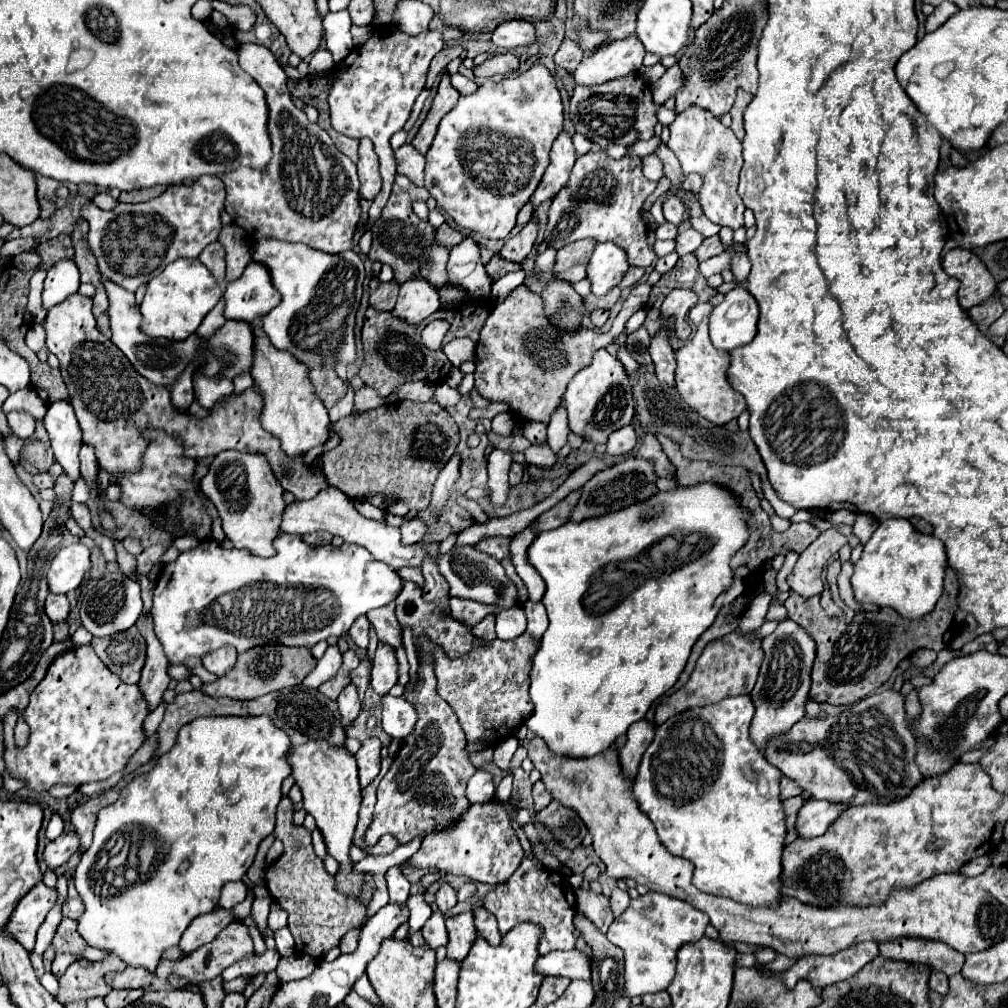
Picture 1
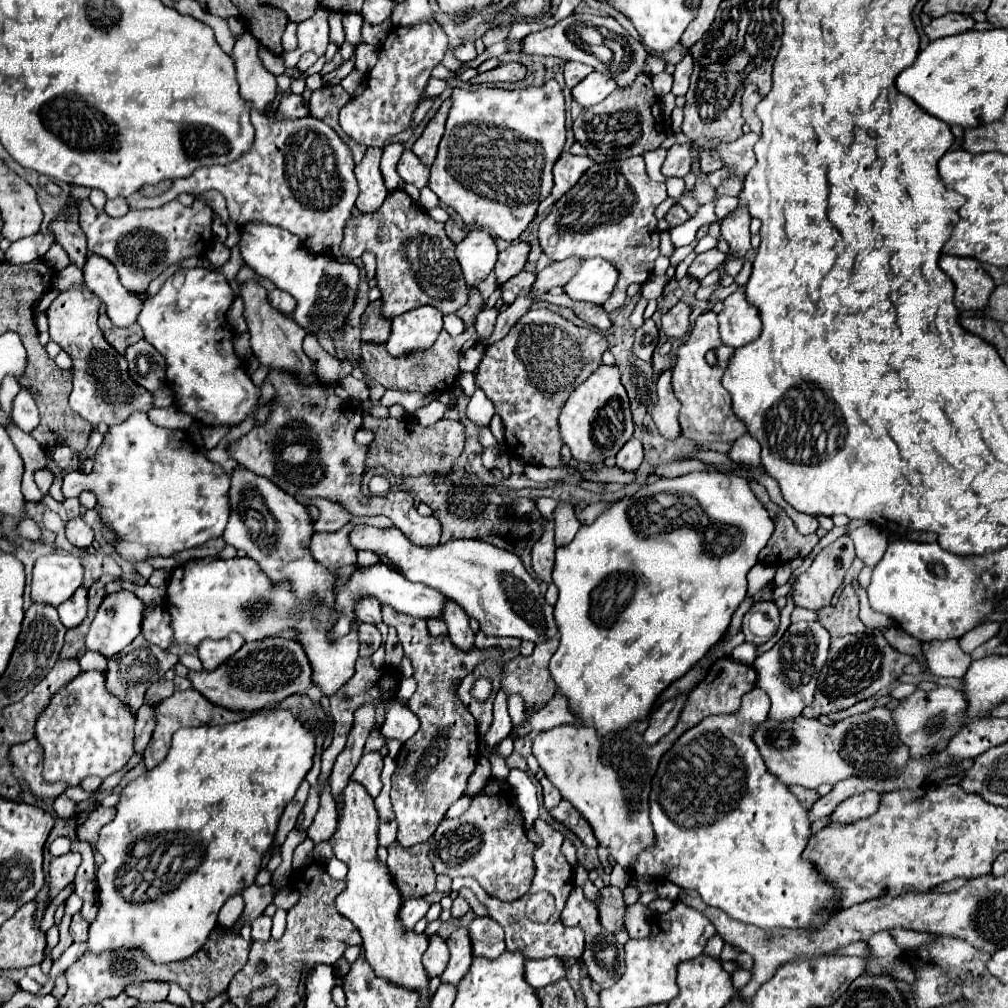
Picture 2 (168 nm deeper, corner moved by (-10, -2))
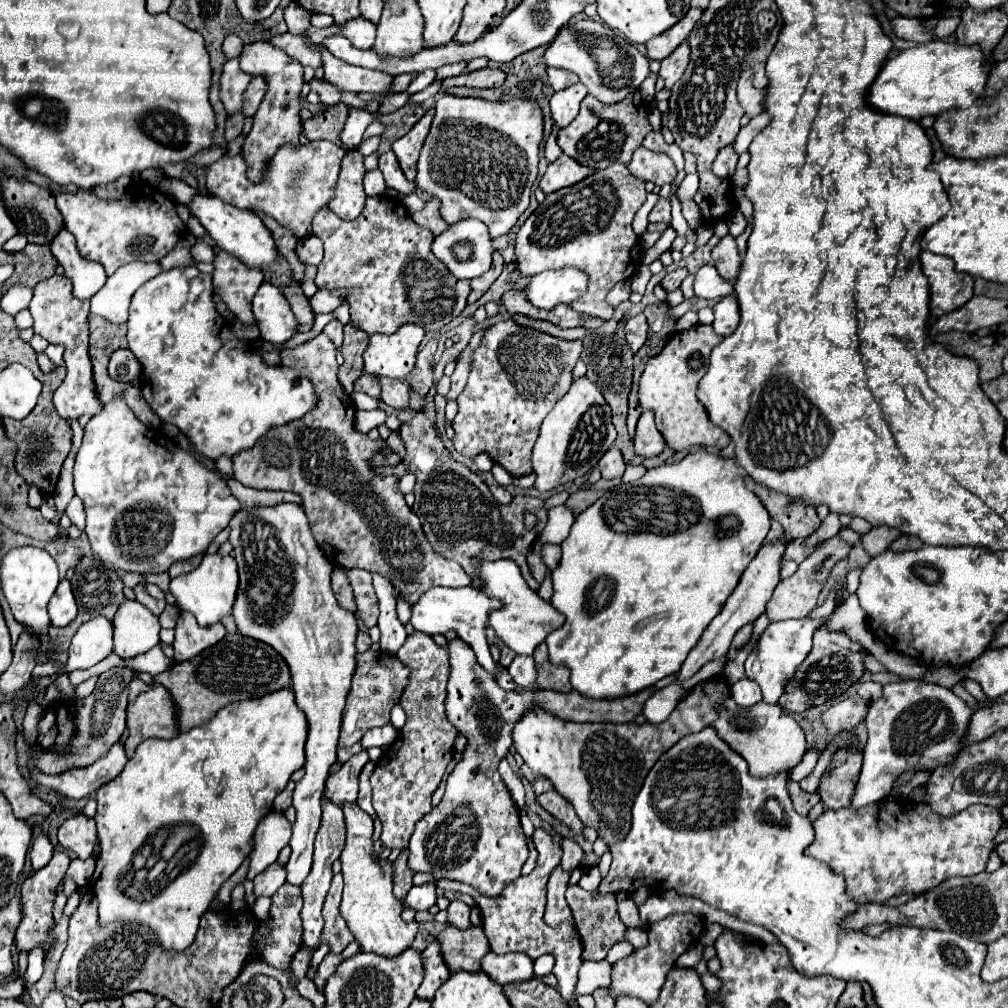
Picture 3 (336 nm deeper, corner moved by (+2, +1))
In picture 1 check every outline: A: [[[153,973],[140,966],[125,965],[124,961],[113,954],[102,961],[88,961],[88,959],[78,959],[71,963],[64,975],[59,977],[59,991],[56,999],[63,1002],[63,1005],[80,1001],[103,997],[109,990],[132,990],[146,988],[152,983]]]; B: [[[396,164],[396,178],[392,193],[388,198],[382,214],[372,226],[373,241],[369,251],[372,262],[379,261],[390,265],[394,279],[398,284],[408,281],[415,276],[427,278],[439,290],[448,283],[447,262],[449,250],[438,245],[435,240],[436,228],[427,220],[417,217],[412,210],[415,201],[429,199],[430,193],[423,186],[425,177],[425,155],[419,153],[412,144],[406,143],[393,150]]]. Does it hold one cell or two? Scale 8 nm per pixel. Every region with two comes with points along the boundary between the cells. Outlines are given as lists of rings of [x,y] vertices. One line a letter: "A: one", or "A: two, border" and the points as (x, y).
A: two, border (126, 965), (123, 969), (108, 971), (103, 976), (103, 981), (110, 988)
B: two, border (397, 174), (404, 174), (413, 182), (422, 186)

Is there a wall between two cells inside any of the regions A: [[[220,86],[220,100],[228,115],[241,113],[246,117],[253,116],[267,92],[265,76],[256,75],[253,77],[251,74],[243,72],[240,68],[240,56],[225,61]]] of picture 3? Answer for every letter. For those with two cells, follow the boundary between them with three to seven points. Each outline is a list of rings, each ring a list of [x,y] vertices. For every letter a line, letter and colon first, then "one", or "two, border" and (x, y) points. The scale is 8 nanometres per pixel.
A: two, border (253, 77), (243, 93), (241, 112)

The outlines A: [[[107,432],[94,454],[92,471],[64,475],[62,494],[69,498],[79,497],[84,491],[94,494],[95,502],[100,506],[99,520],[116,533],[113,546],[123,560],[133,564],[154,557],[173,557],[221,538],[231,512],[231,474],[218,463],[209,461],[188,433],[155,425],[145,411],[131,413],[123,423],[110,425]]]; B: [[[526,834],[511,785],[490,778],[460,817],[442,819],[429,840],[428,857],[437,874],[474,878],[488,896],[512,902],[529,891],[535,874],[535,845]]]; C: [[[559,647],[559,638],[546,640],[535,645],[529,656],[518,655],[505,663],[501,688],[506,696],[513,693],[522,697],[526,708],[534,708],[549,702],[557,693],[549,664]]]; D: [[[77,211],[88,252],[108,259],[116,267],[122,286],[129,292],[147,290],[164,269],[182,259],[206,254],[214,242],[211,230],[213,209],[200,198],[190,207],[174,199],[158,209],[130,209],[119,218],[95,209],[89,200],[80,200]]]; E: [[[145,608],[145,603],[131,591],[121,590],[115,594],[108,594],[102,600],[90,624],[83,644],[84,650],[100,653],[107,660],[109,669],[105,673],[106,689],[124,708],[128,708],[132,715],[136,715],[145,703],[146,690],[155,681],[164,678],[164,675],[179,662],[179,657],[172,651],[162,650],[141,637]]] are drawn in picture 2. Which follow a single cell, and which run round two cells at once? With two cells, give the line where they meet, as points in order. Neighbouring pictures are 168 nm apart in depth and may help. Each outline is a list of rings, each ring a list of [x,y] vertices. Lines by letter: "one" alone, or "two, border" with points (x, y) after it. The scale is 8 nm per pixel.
A: one
B: one
C: one
D: one
E: two, border (140, 635), (118, 654), (107, 660)

